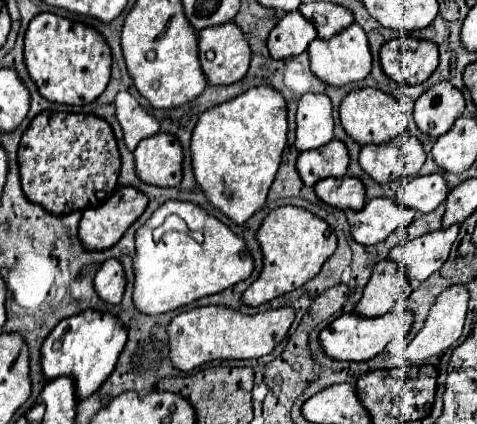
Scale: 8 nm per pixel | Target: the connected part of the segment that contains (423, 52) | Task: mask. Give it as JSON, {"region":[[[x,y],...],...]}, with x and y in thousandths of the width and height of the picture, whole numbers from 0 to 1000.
{"region":[[[818,92],[797,116],[797,149],[813,182],[851,200],[876,200],[918,158],[918,111],[893,92]]]}

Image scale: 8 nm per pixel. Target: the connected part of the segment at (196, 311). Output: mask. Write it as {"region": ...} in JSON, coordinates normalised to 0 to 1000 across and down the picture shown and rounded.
{"region":[[[436,719],[436,724],[407,724],[398,733],[382,733],[361,752],[352,771],[356,847],[373,870],[398,875],[436,851],[553,842],[570,833],[574,818],[600,800],[600,785],[616,762],[616,748],[621,738],[612,724],[566,729],[537,743],[512,743],[470,719]]]}

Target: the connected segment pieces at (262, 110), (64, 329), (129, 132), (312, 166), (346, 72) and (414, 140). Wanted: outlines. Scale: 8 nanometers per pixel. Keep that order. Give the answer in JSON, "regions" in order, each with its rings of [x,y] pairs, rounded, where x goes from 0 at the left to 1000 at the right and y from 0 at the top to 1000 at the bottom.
{"regions":[[[[562,200],[520,210],[465,248],[449,248],[415,281],[398,342],[411,427],[440,479],[491,526],[516,526],[558,479],[600,342],[600,314],[600,238]]],[[[180,729],[180,738],[138,748],[117,767],[117,776],[96,795],[88,814],[88,875],[96,894],[117,894],[143,884],[159,899],[159,927],[168,941],[193,932],[239,875],[247,837],[264,814],[268,785],[256,757],[235,738],[210,738]]],[[[252,215],[243,224],[243,276],[256,295],[260,333],[273,356],[281,356],[298,328],[335,309],[335,285],[302,262],[268,215]]],[[[696,328],[692,337],[675,342],[675,351],[650,356],[650,361],[629,361],[621,399],[637,427],[637,436],[654,441],[671,422],[683,417],[717,417],[730,399],[734,366],[730,351],[717,333]]],[[[751,54],[730,59],[717,78],[704,78],[692,92],[658,92],[646,111],[646,130],[650,130],[654,172],[667,186],[675,186],[700,205],[717,205],[717,200],[742,196],[742,191],[759,191],[776,172],[771,87],[767,87],[767,73]]],[[[855,309],[809,342],[763,342],[755,361],[759,399],[792,432],[818,432],[847,413],[872,413],[893,380],[876,323]]]]}

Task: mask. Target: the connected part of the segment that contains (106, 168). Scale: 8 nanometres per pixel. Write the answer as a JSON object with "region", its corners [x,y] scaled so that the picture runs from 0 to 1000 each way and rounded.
{"region":[[[88,262],[50,309],[38,351],[42,427],[55,465],[113,507],[218,483],[243,446],[252,361],[243,323],[214,276],[189,267]]]}

